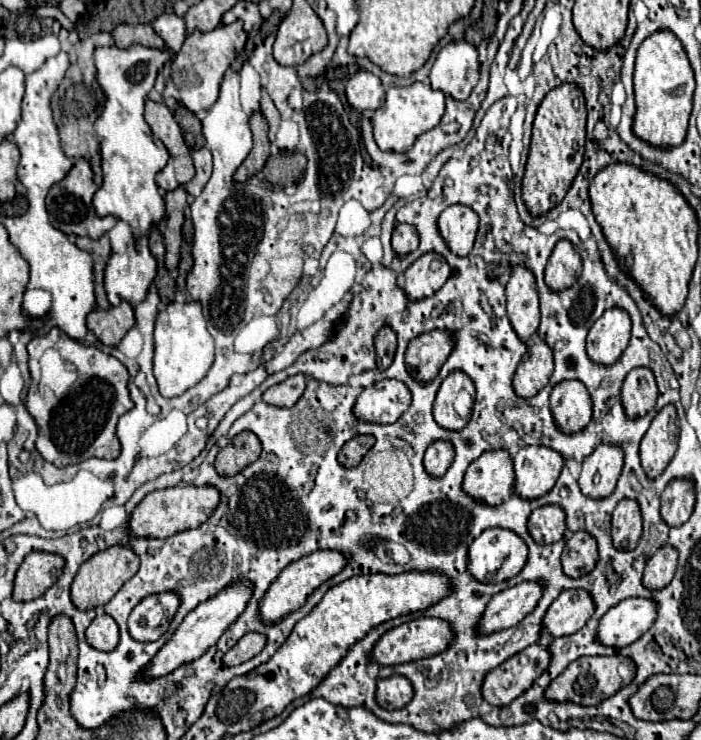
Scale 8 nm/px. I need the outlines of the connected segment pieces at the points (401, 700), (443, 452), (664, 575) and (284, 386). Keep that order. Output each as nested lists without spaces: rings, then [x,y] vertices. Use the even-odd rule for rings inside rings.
[[[391,675],[377,681],[377,703],[383,709],[401,709],[413,699],[413,685],[403,675]]]
[[[437,439],[433,441],[427,451],[425,451],[425,469],[429,475],[433,477],[441,477],[449,465],[453,463],[453,457],[455,457],[455,451],[453,451],[453,445],[449,441],[443,441],[443,439]]]
[[[671,545],[657,549],[657,553],[647,561],[647,567],[645,567],[645,575],[643,575],[645,587],[661,589],[669,585],[677,569],[677,557],[679,557],[677,549]]]
[[[293,375],[263,393],[263,401],[277,407],[293,407],[305,391],[305,375]]]

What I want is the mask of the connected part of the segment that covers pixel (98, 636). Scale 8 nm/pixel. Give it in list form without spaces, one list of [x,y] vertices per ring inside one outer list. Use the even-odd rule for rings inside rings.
[[[99,613],[87,627],[87,643],[99,651],[113,651],[119,643],[119,627],[107,613]]]

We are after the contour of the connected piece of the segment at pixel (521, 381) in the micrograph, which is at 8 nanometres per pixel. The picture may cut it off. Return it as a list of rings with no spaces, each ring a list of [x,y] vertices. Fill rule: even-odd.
[[[533,341],[523,355],[515,377],[513,387],[519,397],[533,397],[549,383],[549,375],[553,373],[553,353],[545,341]]]

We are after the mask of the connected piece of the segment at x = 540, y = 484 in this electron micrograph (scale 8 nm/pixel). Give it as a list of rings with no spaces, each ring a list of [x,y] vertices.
[[[541,445],[521,447],[513,457],[515,491],[525,499],[537,499],[553,489],[565,459],[559,451]]]

